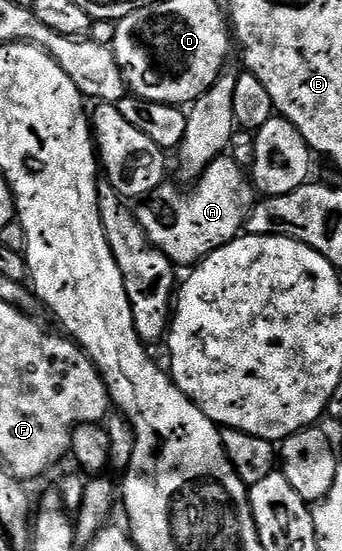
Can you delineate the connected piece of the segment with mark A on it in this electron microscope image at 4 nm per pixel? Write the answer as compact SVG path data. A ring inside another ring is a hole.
M230 156L216 158L189 194L165 184L135 207L136 219L149 240L177 267L195 267L245 229L258 194L246 173Z

